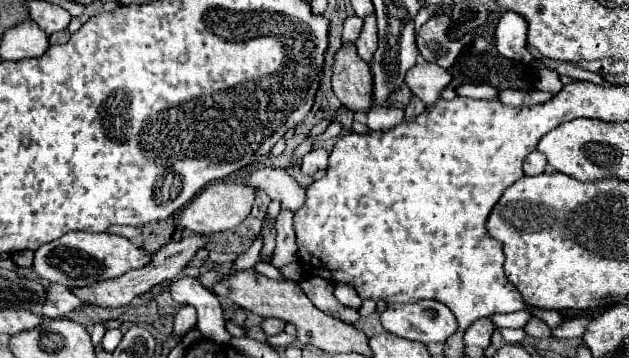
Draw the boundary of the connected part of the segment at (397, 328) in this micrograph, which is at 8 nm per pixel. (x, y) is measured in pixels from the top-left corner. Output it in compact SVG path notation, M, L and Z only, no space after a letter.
M420 300L416 304L390 304L382 316L382 326L394 336L418 342L444 342L456 332L458 324L450 308L436 300Z

